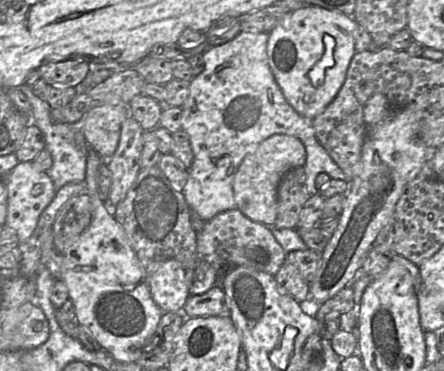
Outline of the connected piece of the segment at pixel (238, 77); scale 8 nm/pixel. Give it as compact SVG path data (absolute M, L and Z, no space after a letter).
M241 32L232 40L207 49L203 53L204 69L190 81L189 95L181 107L182 130L188 134L194 154L188 181L182 193L190 209L205 222L219 213L237 208L233 180L242 160L255 151L262 141L275 134L294 136L304 144L306 162L303 167L310 195L318 192L315 179L319 173L326 173L332 179L346 180L344 172L317 140L313 120L295 111L276 83L267 55L268 34Z

